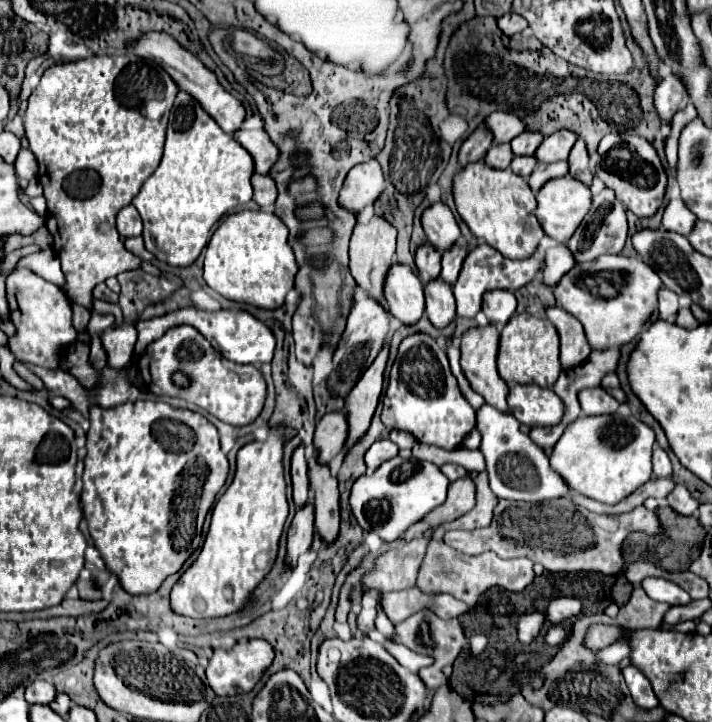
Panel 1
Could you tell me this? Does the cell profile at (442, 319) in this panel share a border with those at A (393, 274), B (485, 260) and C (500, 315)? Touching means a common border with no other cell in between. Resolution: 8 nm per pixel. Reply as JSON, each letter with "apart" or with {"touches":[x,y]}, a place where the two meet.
{"A":{"touches":[424,299]},"B":{"touches":[454,301]},"C":"apart"}

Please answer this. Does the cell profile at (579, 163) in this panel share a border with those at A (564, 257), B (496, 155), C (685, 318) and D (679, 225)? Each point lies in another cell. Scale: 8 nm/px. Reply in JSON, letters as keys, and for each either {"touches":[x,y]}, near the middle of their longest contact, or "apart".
{"A":"apart","B":"apart","C":"apart","D":"apart"}

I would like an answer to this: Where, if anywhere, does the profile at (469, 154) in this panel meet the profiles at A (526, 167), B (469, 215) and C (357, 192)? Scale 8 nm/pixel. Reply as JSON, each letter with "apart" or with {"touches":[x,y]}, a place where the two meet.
{"A":"apart","B":{"touches":[473,161]},"C":"apart"}

